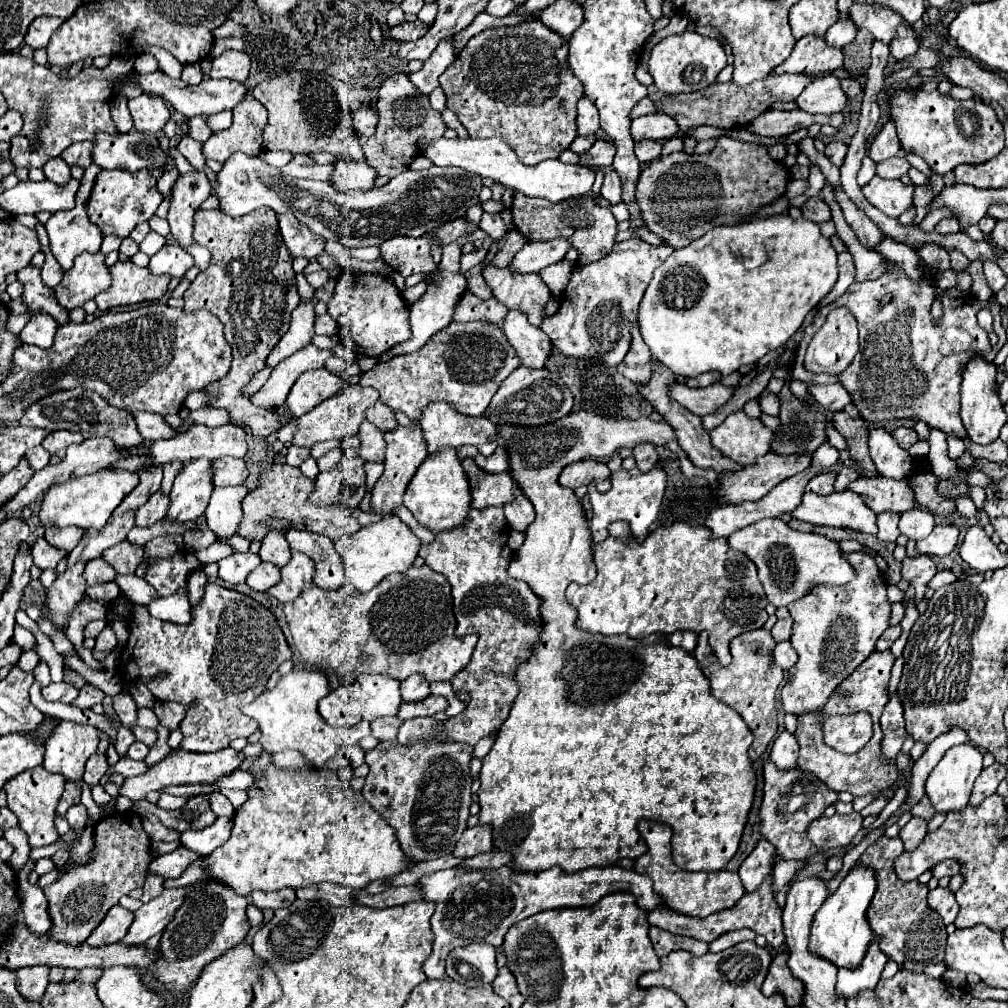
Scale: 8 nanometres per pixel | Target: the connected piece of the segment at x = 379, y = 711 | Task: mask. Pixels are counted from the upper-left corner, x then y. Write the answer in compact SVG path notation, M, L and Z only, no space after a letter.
M361 674L353 684L341 686L333 690L329 696L321 698L319 714L331 726L353 726L361 720L371 722L381 716L397 716L399 706L401 706L401 694L397 680L383 674Z

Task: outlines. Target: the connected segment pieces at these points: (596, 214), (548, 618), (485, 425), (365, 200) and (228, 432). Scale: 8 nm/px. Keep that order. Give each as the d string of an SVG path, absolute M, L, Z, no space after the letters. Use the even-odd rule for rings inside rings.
M517 194L513 198L513 224L527 240L551 240L553 236L565 236L573 240L573 248L581 252L579 264L599 260L613 248L613 236L617 232L617 220L609 208L601 208L591 198L575 198L563 202L549 202L543 198L527 198Z
M573 412L569 416L565 416L563 420L557 420L553 424L545 424L541 428L523 428L523 426L499 426L501 430L501 438L505 440L507 448L509 448L509 458L511 458L511 476L515 482L521 484L523 494L531 500L531 504L535 506L537 518L535 522L527 528L525 532L525 542L523 546L515 552L515 558L511 560L509 566L509 576L519 578L523 582L529 584L529 588L533 590L535 596L539 596L541 600L541 620L543 620L543 630L539 636L539 642L533 644L531 656L521 660L517 670L515 670L515 680L519 684L519 694L513 702L513 708L509 712L509 718L503 722L495 744L491 748L491 752L483 758L483 768L479 774L481 780L481 788L479 788L479 822L481 824L489 824L493 826L493 844L499 850L507 850L513 854L513 864L511 868L515 870L547 870L553 866L561 866L565 872L577 872L589 866L609 866L615 864L621 858L637 858L643 854L643 840L637 832L637 822L647 818L647 820L655 820L661 824L669 824L673 828L673 862L689 872L697 872L697 870L723 870L727 866L727 862L735 856L737 848L739 848L739 840L745 828L745 822L749 818L749 810L753 806L753 796L755 796L755 772L751 768L751 760L747 756L747 750L753 742L753 734L747 728L747 724L743 722L743 718L729 708L727 704L723 704L721 700L717 700L715 696L711 696L709 692L709 682L705 678L705 674L701 672L697 660L685 652L683 648L677 648L669 642L667 634L653 634L645 638L645 644L641 640L629 638L625 634L619 636L595 636L595 644L593 644L593 636L585 636L585 632L581 632L575 626L577 620L577 610L575 606L569 604L569 600L565 598L565 590L571 582L579 582L579 584L589 584L595 578L595 564L593 564L593 556L591 556L591 532L589 532L589 522L583 516L583 508L579 504L579 500L575 498L574 491L562 487L557 478L559 472L577 460L583 458L597 458L603 460L607 456L611 456L613 452L617 452L621 446L627 448L635 448L641 442L653 442L657 446L665 446L669 440L677 440L673 436L673 428L669 428L669 424L665 422L653 422L649 418L637 418L637 420L625 420L625 418L607 418L607 416L599 416L593 412ZM653 640L661 642L661 652L651 652L653 650Z
M431 402L427 408L423 408L419 424L421 424L421 430L423 430L423 438L427 440L429 454L433 454L435 450L445 448L445 446L453 446L453 448L477 446L481 454L490 456L499 444L497 442L499 440L497 426L493 422L489 422L485 416L477 416L477 418L465 416L465 414L457 412L455 406L449 404L449 402Z
M235 152L217 172L217 184L211 184L211 196L219 198L219 210L227 216L245 216L257 208L271 208L277 214L293 214L313 232L333 238L345 248L381 246L393 236L425 236L433 228L463 218L465 212L479 202L481 178L465 176L459 168L431 166L421 172L405 170L381 188L367 192L333 190L327 182L299 180L269 166L259 156Z
M195 424L187 432L183 432L181 436L169 438L169 440L155 440L151 444L151 458L137 456L135 450L129 450L129 456L125 456L123 460L119 460L113 466L137 472L147 462L155 462L155 464L167 464L167 462L175 462L175 460L189 462L189 460L195 460L195 458L201 458L201 456L205 456L209 460L217 460L217 458L223 458L223 456L245 458L245 454L247 454L247 442L245 442L245 430L241 426L223 424L223 426L217 426L217 428L209 428L209 426L203 426L203 424Z

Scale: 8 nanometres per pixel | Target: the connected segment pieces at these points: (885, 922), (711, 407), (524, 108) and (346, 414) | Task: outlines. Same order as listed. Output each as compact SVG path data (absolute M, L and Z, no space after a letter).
M881 836L861 854L857 866L875 870L877 890L867 908L867 922L875 934L883 936L881 950L889 956L889 960L897 962L901 968L921 974L925 966L943 962L947 932L937 912L927 908L927 886L921 886L917 880L915 882L897 880L897 874L893 872L893 860L901 852L903 852L903 844L899 838Z
M673 384L673 392L669 392L673 396L675 402L679 402L683 408L687 408L689 412L697 414L697 416L705 416L705 414L713 414L717 408L721 408L731 396L733 396L735 388L727 388L723 384L711 384L707 388L689 388L685 384Z
M537 18L517 26L483 30L465 44L457 60L439 78L447 96L447 108L457 114L469 138L479 138L479 134L497 136L505 140L527 166L537 166L543 160L559 158L559 154L577 138L575 106L583 96L583 84L573 76L567 64L567 44L567 38L559 36L551 28L545 28L545 24L541 24Z
M347 384L347 388L343 388L341 394L323 400L323 404L315 406L311 412L303 414L301 418L295 418L297 422L297 432L293 436L293 444L301 446L301 448L311 448L317 442L323 440L339 440L345 438L349 434L357 434L357 428L361 426L361 422L365 420L365 408L369 408L369 404L377 402L377 390L375 388L363 388L359 384Z

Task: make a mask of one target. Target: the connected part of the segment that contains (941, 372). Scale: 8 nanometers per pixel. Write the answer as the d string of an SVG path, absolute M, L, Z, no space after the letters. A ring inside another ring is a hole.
M897 266L893 272L881 274L881 278L861 284L851 284L847 292L837 298L833 304L821 308L815 314L815 320L805 328L803 340L797 346L797 358L791 376L795 380L811 384L833 384L839 382L849 390L853 404L867 422L887 422L899 418L923 420L929 428L937 428L945 434L965 438L965 426L959 418L959 386L965 364L973 356L983 356L987 362L993 362L995 354L1005 344L1005 330L999 320L1001 306L993 300L981 302L977 298L953 298L947 300L935 280L923 276L921 280L911 280L905 276L903 268ZM891 294L893 300L885 306L879 306L879 300ZM935 298L945 300L943 320L939 326L931 324L931 304ZM845 306L857 320L859 326L859 352L855 354L851 366L839 376L831 374L813 374L803 368L803 356L809 340L825 322L829 310ZM989 308L993 314L993 332L999 336L997 346L989 344L987 332L977 324L977 312Z

